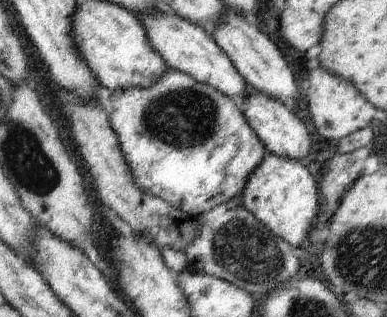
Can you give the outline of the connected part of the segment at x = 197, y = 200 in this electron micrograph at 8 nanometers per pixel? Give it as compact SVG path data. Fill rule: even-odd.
M168 67L162 77L148 87L114 90L106 93L104 99L109 123L118 136L120 151L134 183L145 194L160 198L192 217L240 195L250 172L255 171L268 152L249 126L237 101L180 70Z

